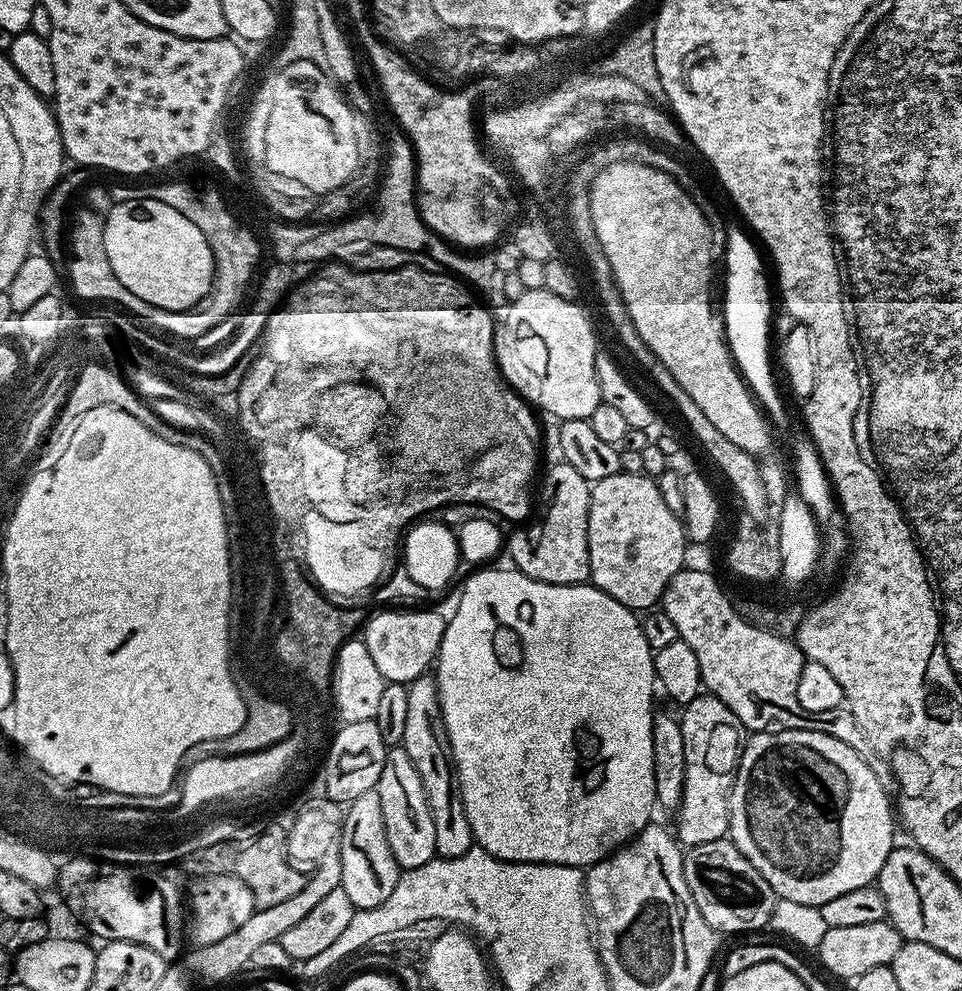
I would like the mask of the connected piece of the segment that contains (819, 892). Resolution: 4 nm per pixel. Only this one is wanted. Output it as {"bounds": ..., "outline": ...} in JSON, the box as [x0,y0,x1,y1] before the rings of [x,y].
{"bounds":[728,728,894,909],"outline":[[[793,728],[757,732],[747,737],[740,754],[740,765],[736,767],[736,781],[732,783],[732,801],[728,804],[730,840],[749,860],[750,866],[754,866],[754,870],[758,870],[762,878],[769,883],[779,899],[789,899],[792,902],[801,903],[802,906],[820,909],[824,904],[834,902],[834,898],[842,898],[844,894],[869,887],[879,877],[886,858],[894,847],[894,841],[892,841],[894,804],[890,796],[888,800],[888,796],[889,793],[878,782],[872,764],[865,757],[859,756],[850,746],[846,746],[844,742],[838,742],[836,738],[830,738],[821,732]]]}

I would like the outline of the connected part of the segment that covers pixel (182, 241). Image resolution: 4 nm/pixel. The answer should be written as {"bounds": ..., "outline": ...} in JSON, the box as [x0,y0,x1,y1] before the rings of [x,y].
{"bounds":[104,198,217,311],"outline":[[[132,198],[107,209],[104,217],[106,257],[126,290],[170,311],[186,311],[214,287],[217,262],[198,225],[175,204]]]}

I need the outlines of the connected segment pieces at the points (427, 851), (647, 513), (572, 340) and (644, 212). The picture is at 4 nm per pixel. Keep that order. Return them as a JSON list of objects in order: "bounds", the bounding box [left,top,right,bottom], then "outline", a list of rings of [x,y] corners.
[{"bounds":[374,746,437,870],"outline":[[[403,746],[388,748],[388,758],[379,782],[374,789],[378,802],[382,802],[382,822],[386,826],[386,842],[390,842],[390,854],[394,854],[396,867],[401,870],[426,866],[426,862],[437,859],[434,846],[434,818],[422,786],[422,778],[410,762]]]},{"bounds":[588,471,686,610],"outline":[[[624,471],[591,485],[588,549],[591,583],[633,610],[652,610],[664,599],[670,581],[683,569],[686,529],[666,506],[653,477]]]},{"bounds":[496,288,602,422],"outline":[[[544,288],[525,290],[518,299],[511,301],[507,305],[508,313],[505,314],[504,321],[501,324],[499,321],[498,327],[496,328],[496,363],[500,366],[500,373],[528,401],[529,405],[535,406],[541,413],[544,411],[549,412],[552,416],[557,416],[557,421],[560,422],[565,420],[587,421],[590,418],[590,414],[594,414],[594,410],[602,403],[600,391],[598,390],[598,378],[596,377],[596,354],[598,351],[596,336],[592,333],[592,324],[588,321],[587,314],[578,305],[579,303],[564,300],[562,297],[556,297],[554,293],[545,291]]]},{"bounds":[589,162,774,454],"outline":[[[617,162],[609,165],[604,171],[597,171],[596,189],[593,187],[589,196],[591,198],[592,217],[594,226],[598,230],[598,242],[604,244],[606,258],[612,261],[612,276],[620,286],[622,298],[628,301],[628,313],[636,324],[638,334],[646,342],[646,346],[652,350],[654,355],[660,357],[660,361],[667,364],[670,374],[694,398],[694,406],[702,410],[704,417],[712,423],[715,435],[725,436],[729,440],[732,448],[740,448],[751,454],[759,454],[764,444],[774,439],[773,433],[766,427],[766,416],[763,411],[758,410],[758,404],[750,395],[749,386],[744,382],[739,371],[734,370],[733,359],[726,354],[725,333],[718,330],[718,320],[708,316],[708,224],[707,219],[702,218],[702,213],[698,205],[692,203],[687,194],[676,187],[676,181],[669,178],[664,172],[651,168],[646,164],[633,164],[631,162]]]}]

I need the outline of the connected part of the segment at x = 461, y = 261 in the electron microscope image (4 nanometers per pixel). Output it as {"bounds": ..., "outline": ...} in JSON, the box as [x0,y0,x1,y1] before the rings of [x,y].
{"bounds":[295,130,496,284],"outline":[[[399,130],[393,132],[393,136],[388,140],[388,148],[386,144],[386,155],[382,160],[382,179],[378,184],[380,197],[376,200],[376,212],[356,216],[353,220],[344,218],[340,220],[341,224],[320,230],[316,237],[298,246],[295,259],[302,262],[314,262],[317,265],[323,261],[332,262],[336,260],[332,252],[344,252],[344,248],[348,248],[348,244],[356,244],[356,240],[376,240],[381,249],[397,248],[400,252],[425,252],[430,259],[437,260],[441,264],[439,265],[441,269],[465,281],[473,280],[476,284],[486,283],[496,272],[495,262],[491,255],[465,254],[449,244],[447,240],[441,240],[436,233],[431,232],[424,225],[424,219],[420,217],[418,207],[416,152],[403,132]]]}

